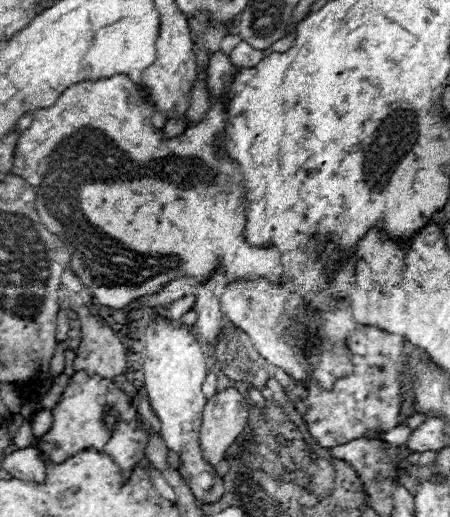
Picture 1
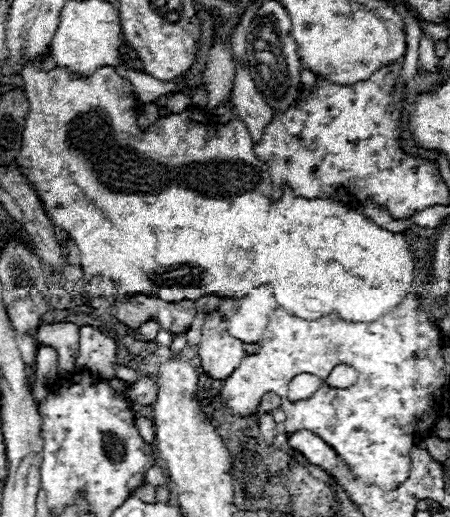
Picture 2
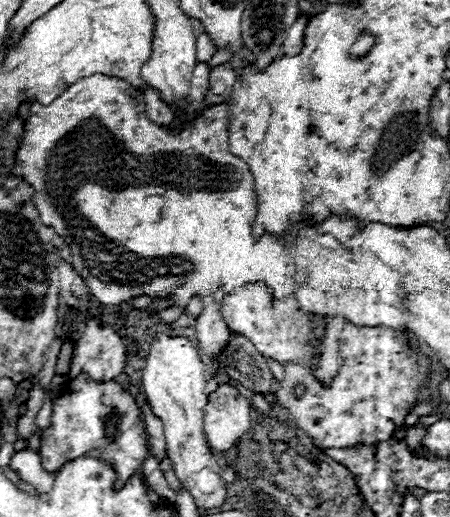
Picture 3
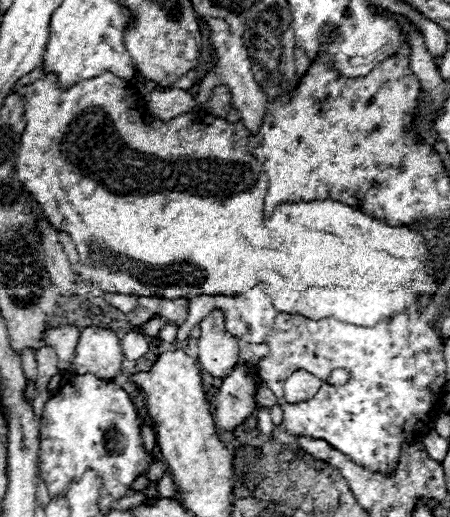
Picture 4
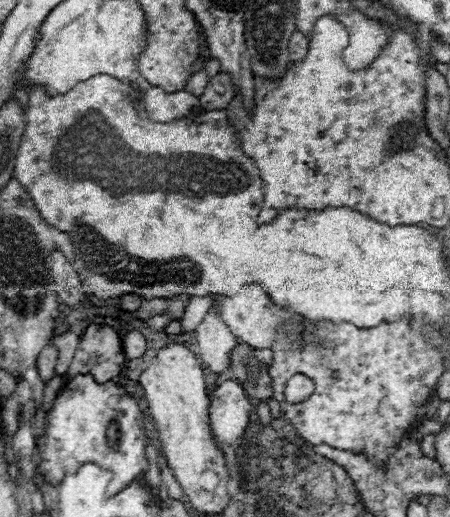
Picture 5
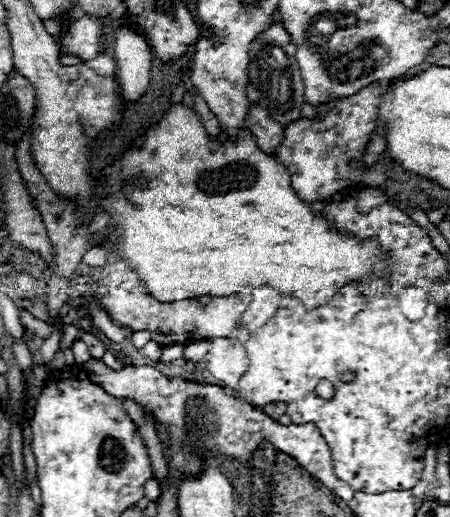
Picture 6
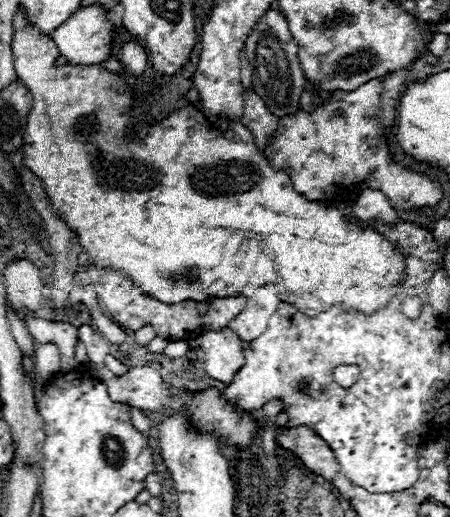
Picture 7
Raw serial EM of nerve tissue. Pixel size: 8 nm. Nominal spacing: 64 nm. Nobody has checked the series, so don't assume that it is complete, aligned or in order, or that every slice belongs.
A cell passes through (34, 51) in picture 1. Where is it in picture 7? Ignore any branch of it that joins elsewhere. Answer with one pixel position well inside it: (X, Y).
(87, 38)

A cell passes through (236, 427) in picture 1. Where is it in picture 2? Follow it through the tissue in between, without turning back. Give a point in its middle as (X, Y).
(403, 374)

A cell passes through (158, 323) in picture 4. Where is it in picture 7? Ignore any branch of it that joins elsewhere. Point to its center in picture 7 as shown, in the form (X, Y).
(143, 337)

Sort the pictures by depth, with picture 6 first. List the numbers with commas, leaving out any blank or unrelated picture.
6, 7, 2, 4, 5, 3, 1

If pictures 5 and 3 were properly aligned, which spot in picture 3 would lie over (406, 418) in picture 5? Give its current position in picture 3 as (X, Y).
(406, 418)

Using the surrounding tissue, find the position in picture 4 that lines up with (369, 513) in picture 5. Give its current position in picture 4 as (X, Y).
(369, 513)

